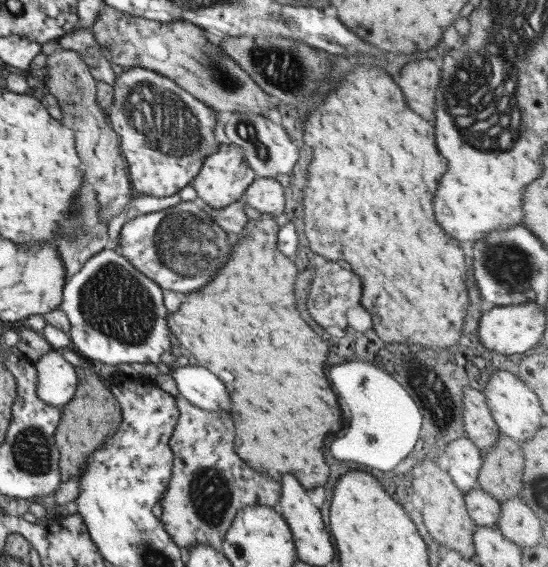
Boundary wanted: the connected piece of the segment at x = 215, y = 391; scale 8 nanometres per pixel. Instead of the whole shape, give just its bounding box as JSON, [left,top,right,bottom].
[169,366,232,415]

